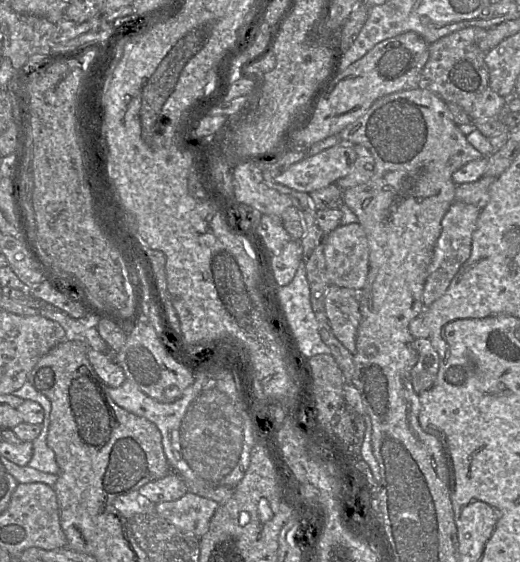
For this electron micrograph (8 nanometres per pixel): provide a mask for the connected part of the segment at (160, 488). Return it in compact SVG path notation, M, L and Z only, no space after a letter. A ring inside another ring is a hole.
M170 471L165 477L145 484L137 491L156 505L175 501L185 495L188 489L186 482L175 471Z

